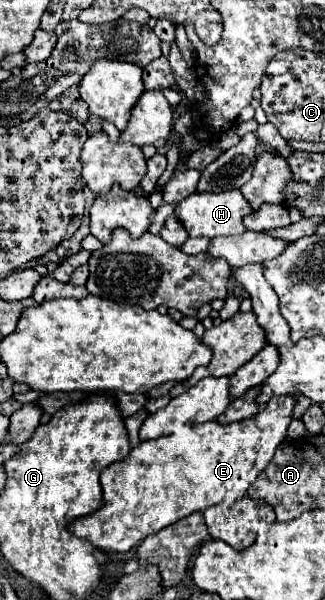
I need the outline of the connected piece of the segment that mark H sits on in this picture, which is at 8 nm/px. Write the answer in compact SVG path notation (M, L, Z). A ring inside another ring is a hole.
M223 191L223 193L193 193L187 199L179 201L175 205L175 217L181 221L181 225L187 229L189 237L219 237L219 235L241 235L243 231L243 217L249 215L253 209L241 195L241 191Z

